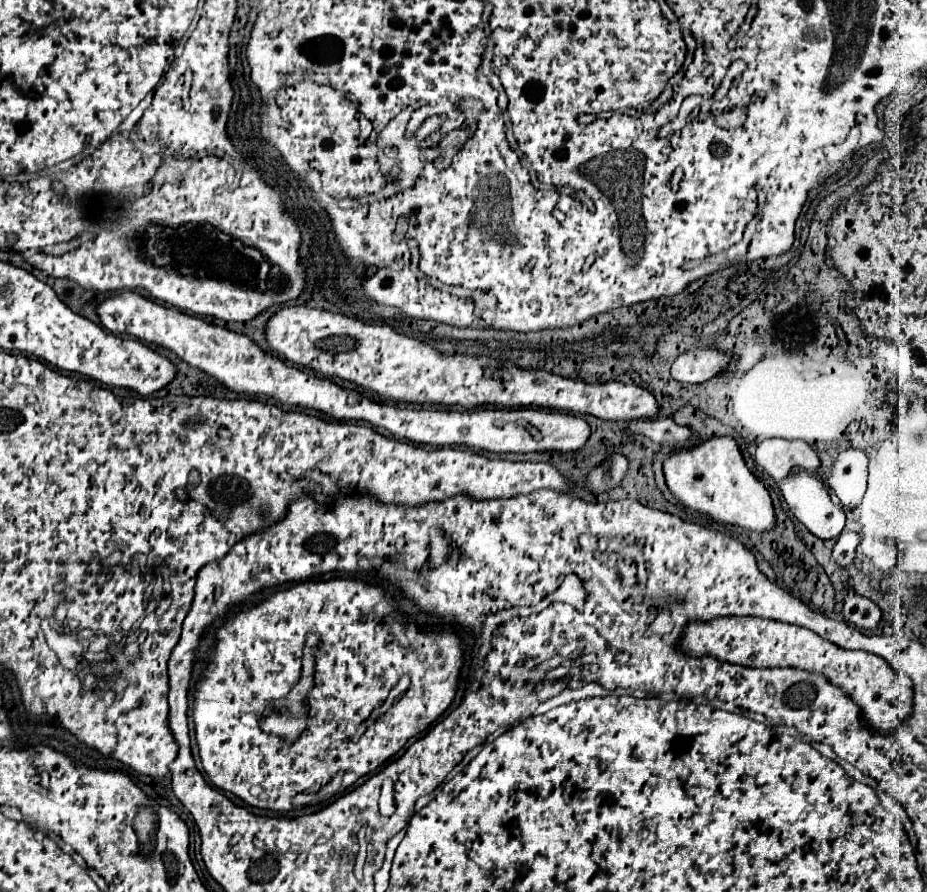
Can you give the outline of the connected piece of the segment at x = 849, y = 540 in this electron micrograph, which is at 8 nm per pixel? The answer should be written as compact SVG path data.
M842 532L836 540L836 546L834 546L834 552L832 552L832 558L836 560L836 564L840 566L848 566L852 564L854 560L854 554L856 554L856 546L858 546L858 536L854 532Z

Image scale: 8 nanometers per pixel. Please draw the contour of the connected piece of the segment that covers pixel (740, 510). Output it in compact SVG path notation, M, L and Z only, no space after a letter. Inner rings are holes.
M714 436L692 448L682 448L664 460L664 478L670 492L688 508L700 510L714 520L748 530L766 532L774 528L772 500L764 484L748 470L740 446L730 436Z

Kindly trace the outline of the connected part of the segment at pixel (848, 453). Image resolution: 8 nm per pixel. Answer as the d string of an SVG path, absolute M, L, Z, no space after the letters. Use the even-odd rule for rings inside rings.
M848 448L836 454L830 470L822 474L822 478L844 506L854 508L866 492L866 468L868 456L858 448Z

